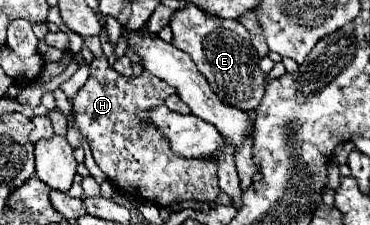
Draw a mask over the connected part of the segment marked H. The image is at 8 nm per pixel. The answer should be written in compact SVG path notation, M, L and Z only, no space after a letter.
M87 36L85 46L93 52L93 60L89 62L89 78L85 86L73 98L73 114L107 180L137 202L145 200L157 206L181 204L187 200L215 202L221 194L217 182L219 162L175 156L169 140L165 140L157 126L139 118L139 112L149 112L151 108L161 106L175 88L151 76L147 70L133 78L119 74L107 62L97 36Z

